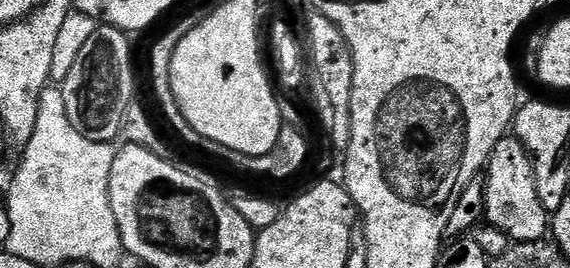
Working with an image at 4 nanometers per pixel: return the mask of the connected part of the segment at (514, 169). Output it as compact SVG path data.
M506 134L489 155L487 171L483 176L485 182L485 220L503 234L507 234L513 242L531 242L546 239L549 232L550 213L545 211L543 202L539 202L539 190L535 186L535 170L529 151L523 142L512 134Z

